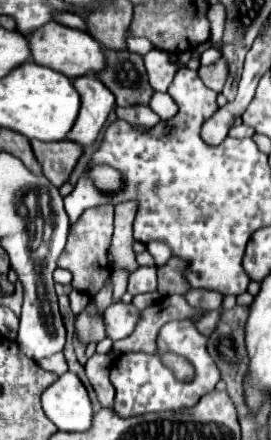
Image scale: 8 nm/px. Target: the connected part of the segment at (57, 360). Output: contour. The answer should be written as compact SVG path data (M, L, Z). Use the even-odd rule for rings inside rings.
M54 354L54 356L50 356L50 358L44 358L42 362L38 362L44 370L50 370L50 372L56 372L58 376L60 374L64 374L64 372L68 372L68 364L66 364L66 360L64 360L64 354Z

